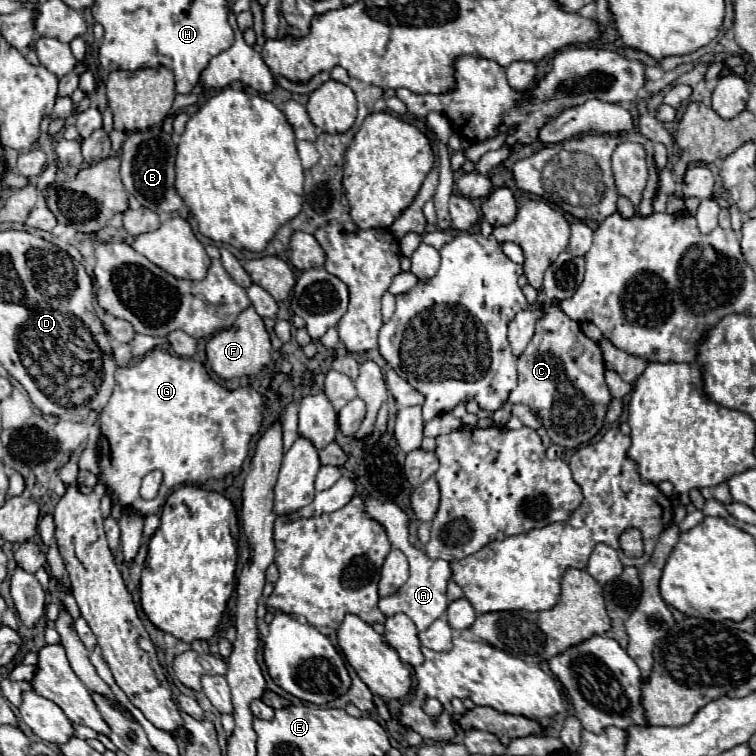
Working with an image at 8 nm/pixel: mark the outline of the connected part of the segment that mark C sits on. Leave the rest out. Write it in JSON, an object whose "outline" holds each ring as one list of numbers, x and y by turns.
{"outline":[[538,303,538,309,542,311,542,317,536,321,536,331,532,341,528,343,526,351,518,357,518,387,510,393,510,403,522,403,534,411,542,423,542,427,548,431,554,445,560,445,564,449,576,449,582,443,588,443,594,439,594,435,602,429,604,417,610,405,610,391,604,381,604,359,602,351,596,341,588,339,580,323,570,319,558,303]]}

